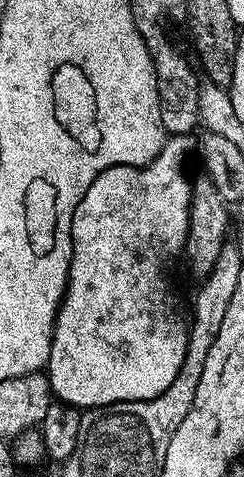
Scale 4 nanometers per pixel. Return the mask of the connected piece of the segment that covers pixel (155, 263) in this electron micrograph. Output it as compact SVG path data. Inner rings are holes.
M178 135L167 136L164 147L147 165L117 165L108 167L84 191L84 199L74 212L72 219L72 231L70 242L72 243L72 255L70 256L70 273L66 276L66 294L62 297L62 305L58 308L58 317L54 320L54 338L50 348L48 362L48 376L50 378L50 392L63 405L72 405L79 411L96 409L100 405L114 405L118 401L150 401L160 396L176 379L180 367L184 363L184 355L190 338L188 317L178 310L174 297L170 294L170 285L162 278L162 268L166 265L166 257L174 257L186 248L186 236L190 226L190 195L192 181L186 178L186 165L182 162L182 141Z

